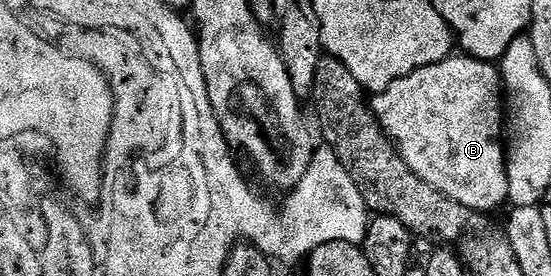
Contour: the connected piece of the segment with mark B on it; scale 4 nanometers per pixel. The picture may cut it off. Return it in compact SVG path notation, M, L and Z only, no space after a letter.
M464 53L454 54L452 57L439 61L435 65L427 65L391 85L386 91L376 92L371 99L371 108L374 118L377 119L383 131L389 136L393 144L396 144L397 151L402 155L403 161L410 166L412 173L415 173L427 185L439 189L447 197L459 201L459 205L467 205L473 211L482 213L493 213L493 210L502 202L508 200L508 179L505 172L506 144L503 142L503 90L501 72L492 62L484 59L470 59Z

